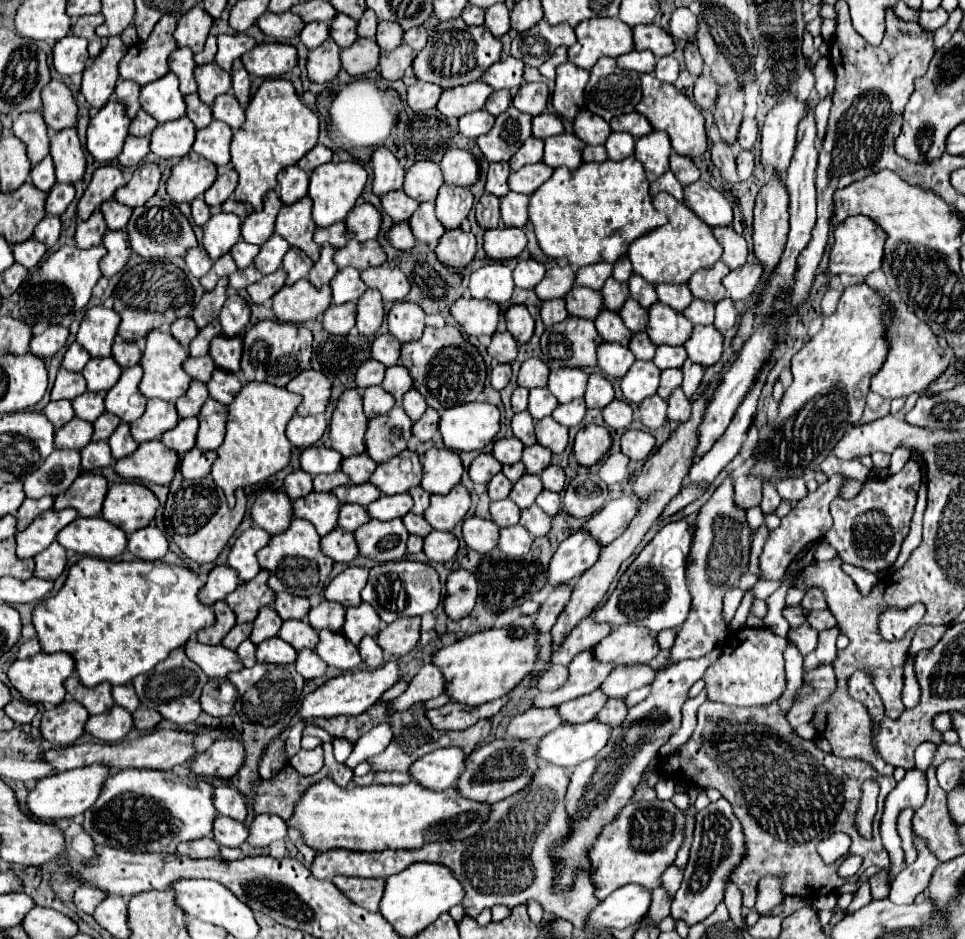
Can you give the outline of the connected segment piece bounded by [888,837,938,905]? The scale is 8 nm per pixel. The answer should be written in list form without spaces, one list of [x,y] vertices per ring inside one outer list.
[[[916,837],[916,849],[918,849],[916,863],[902,869],[900,875],[896,877],[896,881],[890,885],[888,899],[896,905],[914,903],[916,895],[928,887],[930,877],[938,865],[938,859],[930,853],[930,849],[918,837]]]

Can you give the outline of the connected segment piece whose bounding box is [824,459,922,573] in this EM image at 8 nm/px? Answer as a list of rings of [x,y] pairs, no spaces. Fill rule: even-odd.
[[[908,459],[906,465],[894,475],[888,475],[884,479],[882,477],[866,479],[860,493],[852,501],[838,497],[830,503],[834,525],[824,535],[824,539],[838,551],[844,563],[862,567],[872,573],[890,569],[900,553],[904,537],[908,535],[920,483],[922,471],[918,463],[912,459]]]

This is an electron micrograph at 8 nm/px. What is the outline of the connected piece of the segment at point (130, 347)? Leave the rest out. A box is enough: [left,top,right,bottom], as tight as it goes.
[112,339,142,367]

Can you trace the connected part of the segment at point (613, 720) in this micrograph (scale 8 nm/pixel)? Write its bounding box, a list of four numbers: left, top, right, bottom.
[596,699,628,727]

